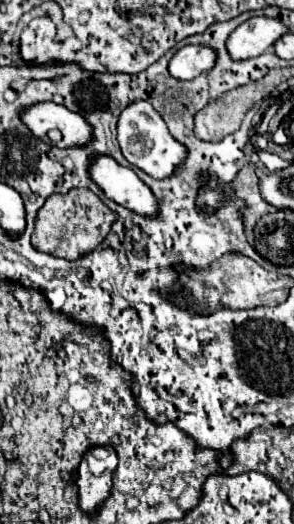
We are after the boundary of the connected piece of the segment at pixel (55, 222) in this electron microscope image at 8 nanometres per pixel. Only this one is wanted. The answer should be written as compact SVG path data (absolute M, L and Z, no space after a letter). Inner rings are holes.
M75 188L69 194L51 194L45 204L37 212L35 230L31 236L33 246L43 246L47 254L73 254L73 260L91 252L101 244L101 232L111 230L111 220L107 220L107 212L111 212L93 192L87 188ZM57 232L69 232L69 248L61 248L57 242Z

